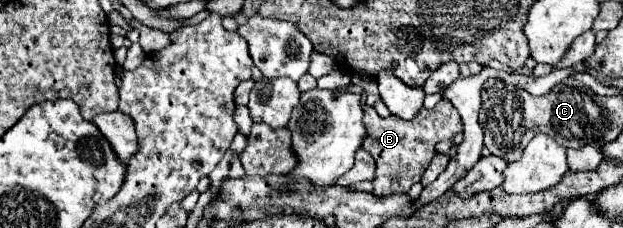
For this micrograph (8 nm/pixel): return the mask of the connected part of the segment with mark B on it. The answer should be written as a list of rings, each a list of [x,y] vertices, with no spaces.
[[[443,99],[433,109],[423,107],[419,115],[413,117],[413,121],[403,121],[393,115],[383,119],[375,113],[375,109],[369,109],[369,113],[365,115],[365,129],[367,129],[367,137],[361,147],[369,151],[377,161],[373,195],[383,197],[393,193],[407,193],[413,183],[419,183],[435,155],[435,145],[443,139],[453,139],[457,133],[461,133],[463,123],[457,109]]]

